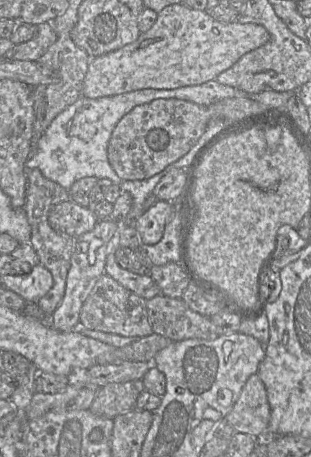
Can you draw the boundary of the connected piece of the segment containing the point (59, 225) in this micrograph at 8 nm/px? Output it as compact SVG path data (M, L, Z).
M67 200L52 207L48 214L48 222L56 231L76 239L93 230L99 220L89 208Z

